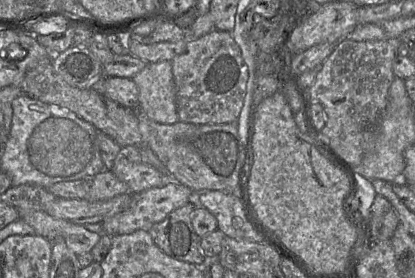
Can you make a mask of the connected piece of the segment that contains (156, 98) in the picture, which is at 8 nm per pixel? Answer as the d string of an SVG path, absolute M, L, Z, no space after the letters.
M171 61L147 63L132 79L139 90L143 116L162 124L179 121Z

